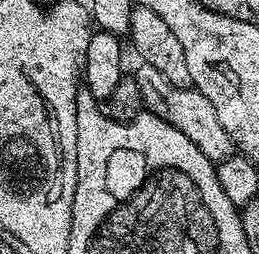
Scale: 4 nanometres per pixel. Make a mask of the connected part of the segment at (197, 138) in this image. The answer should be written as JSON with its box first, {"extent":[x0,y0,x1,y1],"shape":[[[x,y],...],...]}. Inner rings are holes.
{"extent":[133,63,236,162],"shape":[[[140,63],[139,69],[133,72],[137,86],[141,86],[141,98],[143,107],[148,112],[152,112],[157,118],[169,122],[169,126],[177,126],[189,142],[193,142],[213,162],[220,162],[229,159],[236,151],[236,146],[225,134],[225,126],[221,126],[221,121],[217,118],[217,110],[213,110],[213,102],[205,98],[194,86],[184,86],[169,82],[165,74],[161,74],[153,66]]]}

